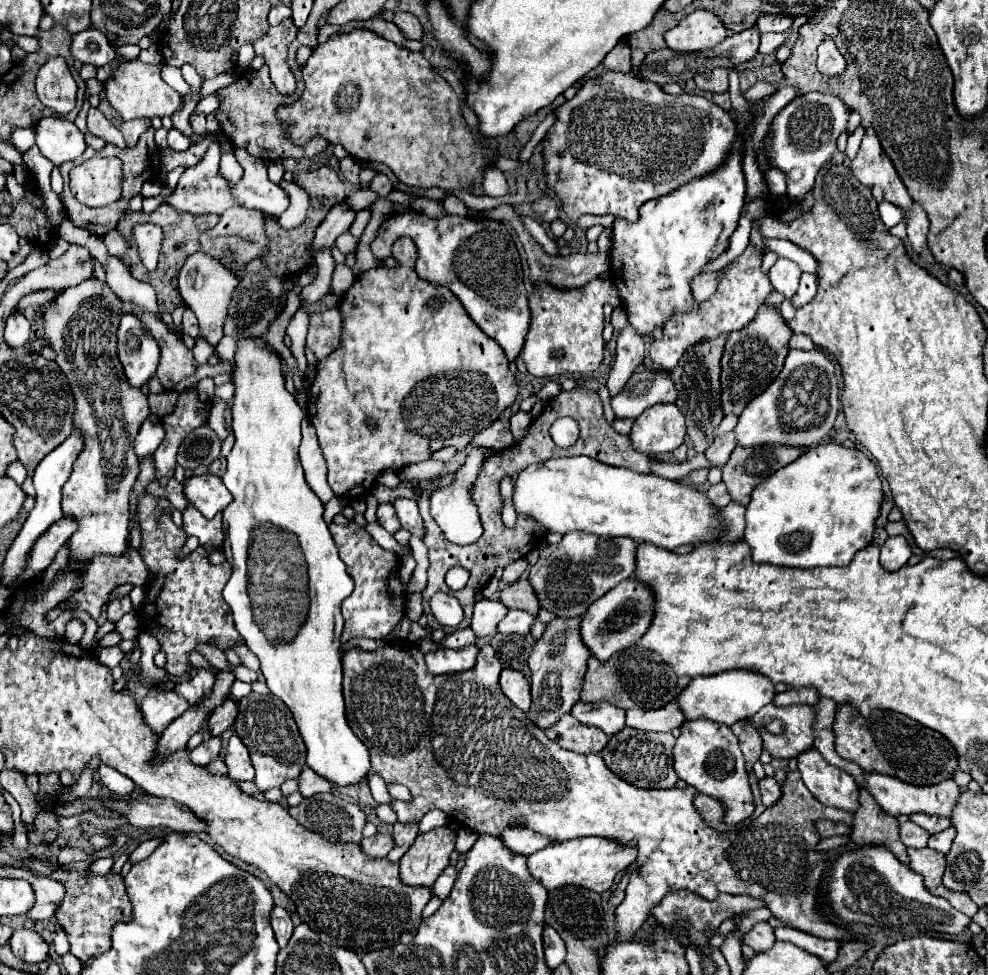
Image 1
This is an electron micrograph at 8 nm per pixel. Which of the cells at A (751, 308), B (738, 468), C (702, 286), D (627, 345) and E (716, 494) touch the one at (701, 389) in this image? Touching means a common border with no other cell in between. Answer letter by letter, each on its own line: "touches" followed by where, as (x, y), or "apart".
A: touches (695, 345)
B: apart
C: apart
D: apart
E: apart

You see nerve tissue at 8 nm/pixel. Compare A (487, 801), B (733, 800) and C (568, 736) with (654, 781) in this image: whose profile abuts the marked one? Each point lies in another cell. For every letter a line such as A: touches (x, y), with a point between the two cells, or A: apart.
A: touches (627, 781)
B: touches (672, 760)
C: touches (604, 747)

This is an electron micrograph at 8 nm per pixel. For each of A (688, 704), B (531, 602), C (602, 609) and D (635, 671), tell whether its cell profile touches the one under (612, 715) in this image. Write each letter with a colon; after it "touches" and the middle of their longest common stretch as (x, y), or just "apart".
A: apart
B: apart
C: apart
D: touches (603, 702)

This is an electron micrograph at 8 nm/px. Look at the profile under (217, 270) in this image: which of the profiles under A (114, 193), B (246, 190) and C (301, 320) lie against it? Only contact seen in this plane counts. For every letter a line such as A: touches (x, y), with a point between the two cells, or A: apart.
A: apart
B: apart
C: apart

